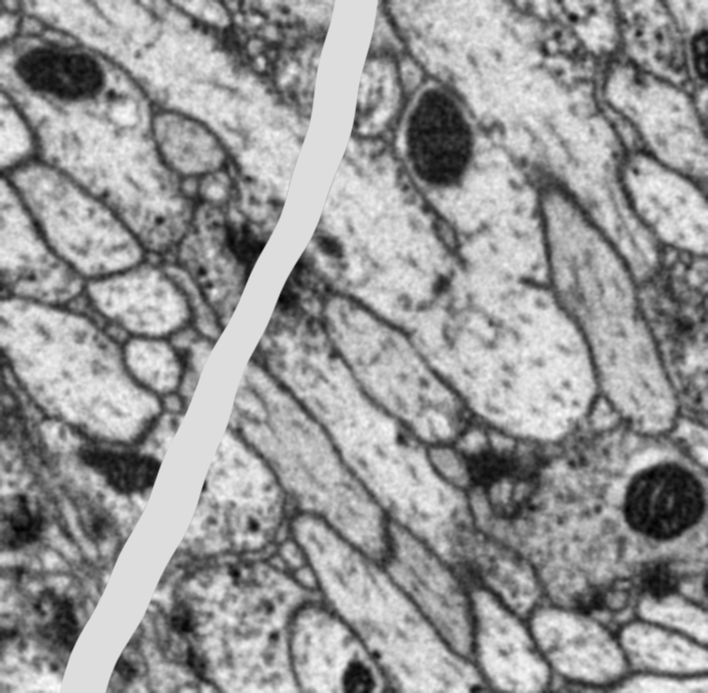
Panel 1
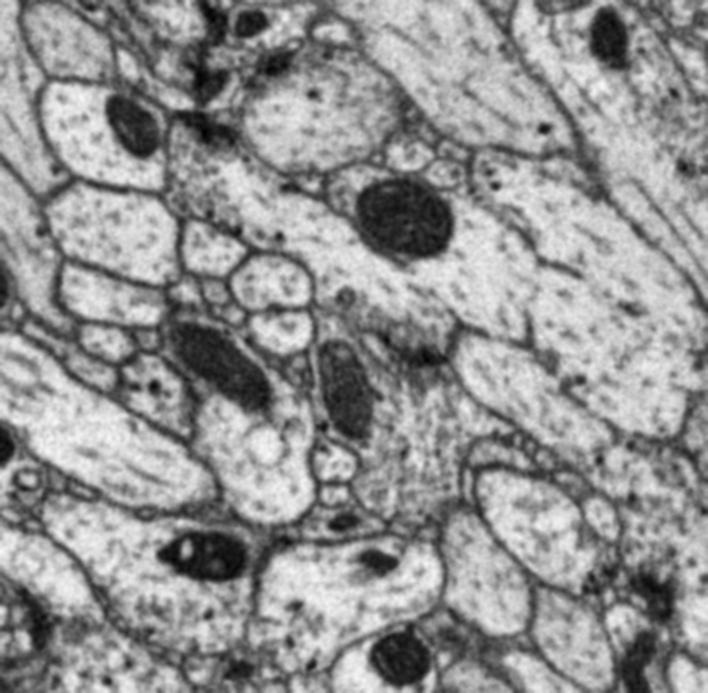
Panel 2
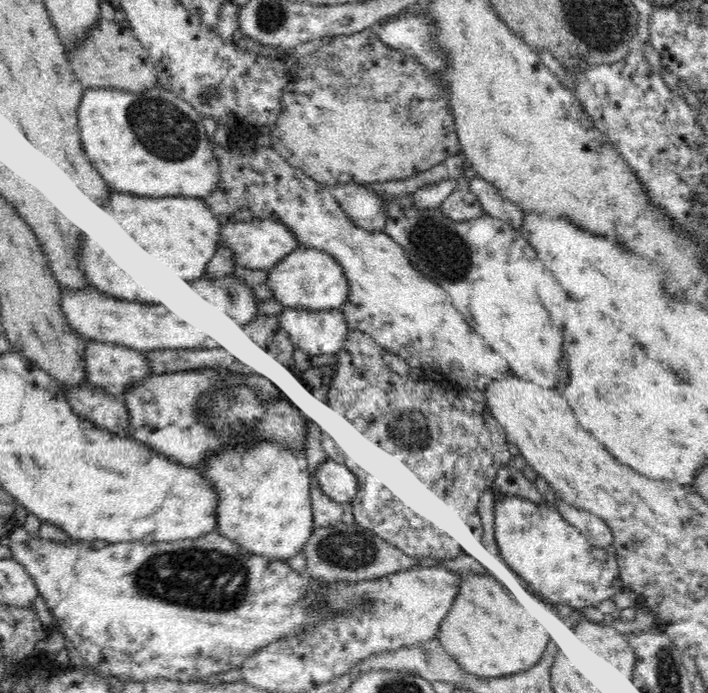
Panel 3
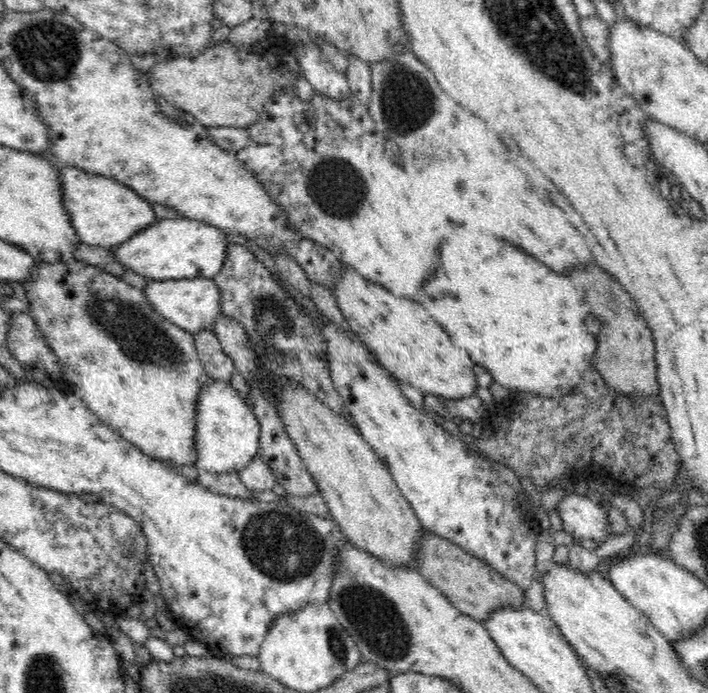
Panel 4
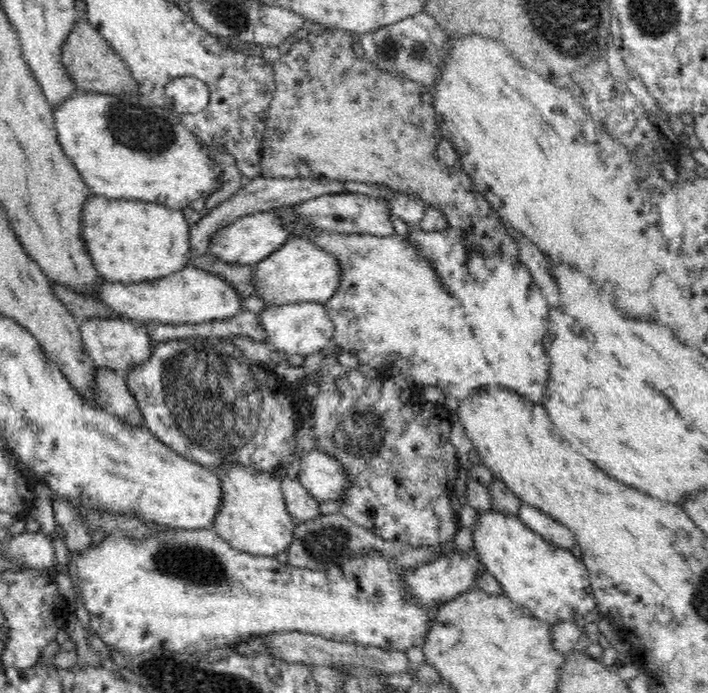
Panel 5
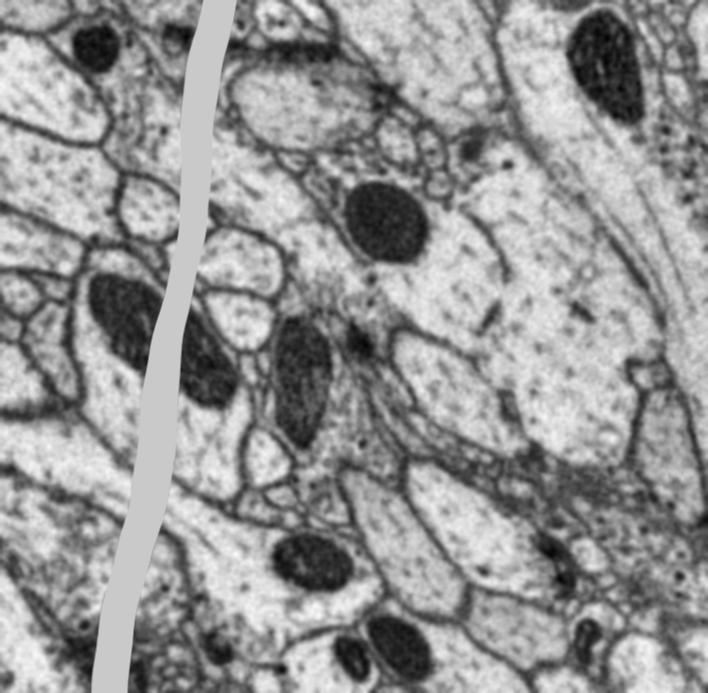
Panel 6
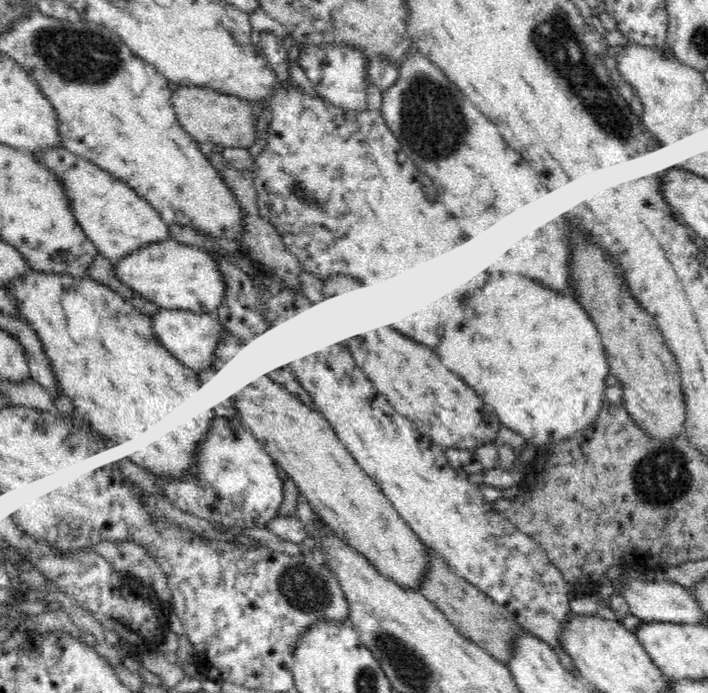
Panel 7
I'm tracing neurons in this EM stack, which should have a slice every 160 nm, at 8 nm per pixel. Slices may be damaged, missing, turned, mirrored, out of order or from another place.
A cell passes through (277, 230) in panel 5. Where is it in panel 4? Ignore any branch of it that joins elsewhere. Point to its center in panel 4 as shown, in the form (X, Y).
(105, 214)

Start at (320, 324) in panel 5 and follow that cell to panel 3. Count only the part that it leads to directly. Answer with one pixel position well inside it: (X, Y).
(318, 332)

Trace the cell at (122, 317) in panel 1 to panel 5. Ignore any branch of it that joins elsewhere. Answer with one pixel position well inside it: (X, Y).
(301, 272)

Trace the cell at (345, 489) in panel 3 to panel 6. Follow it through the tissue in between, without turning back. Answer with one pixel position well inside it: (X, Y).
(266, 464)

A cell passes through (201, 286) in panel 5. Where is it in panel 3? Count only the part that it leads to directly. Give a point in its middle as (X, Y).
(224, 304)

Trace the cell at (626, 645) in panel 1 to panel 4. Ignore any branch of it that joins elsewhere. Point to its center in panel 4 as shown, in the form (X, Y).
(675, 602)

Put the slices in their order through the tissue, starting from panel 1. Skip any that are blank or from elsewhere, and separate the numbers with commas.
1, 7, 4, 6, 2, 3, 5

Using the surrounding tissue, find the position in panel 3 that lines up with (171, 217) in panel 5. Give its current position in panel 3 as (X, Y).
(210, 217)

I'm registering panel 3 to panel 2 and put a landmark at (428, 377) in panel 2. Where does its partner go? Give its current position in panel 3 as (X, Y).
(441, 391)

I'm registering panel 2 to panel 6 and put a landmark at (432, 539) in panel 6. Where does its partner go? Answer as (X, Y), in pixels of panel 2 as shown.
(477, 522)

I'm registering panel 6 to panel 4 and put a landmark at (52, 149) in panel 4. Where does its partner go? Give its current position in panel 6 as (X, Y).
(85, 137)

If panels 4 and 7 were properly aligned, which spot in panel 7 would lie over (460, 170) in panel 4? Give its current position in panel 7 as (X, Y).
(502, 207)

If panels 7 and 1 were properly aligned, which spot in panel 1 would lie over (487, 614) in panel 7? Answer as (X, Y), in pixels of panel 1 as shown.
(480, 622)

